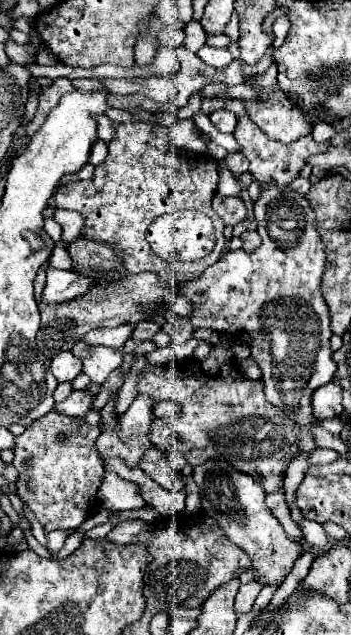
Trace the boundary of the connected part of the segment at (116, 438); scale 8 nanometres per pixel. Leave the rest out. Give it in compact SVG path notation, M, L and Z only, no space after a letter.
M139 395L129 409L119 417L119 431L103 431L97 439L97 449L105 457L121 457L129 467L137 467L141 457L153 445L149 439L153 415L153 399Z

